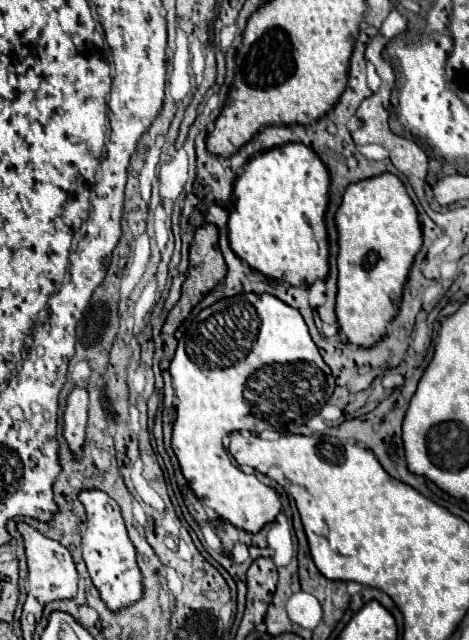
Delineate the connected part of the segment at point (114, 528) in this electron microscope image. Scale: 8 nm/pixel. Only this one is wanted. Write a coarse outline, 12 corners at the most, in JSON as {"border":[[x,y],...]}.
{"border":[[83,490],[82,557],[113,612],[143,598],[119,504]]}

